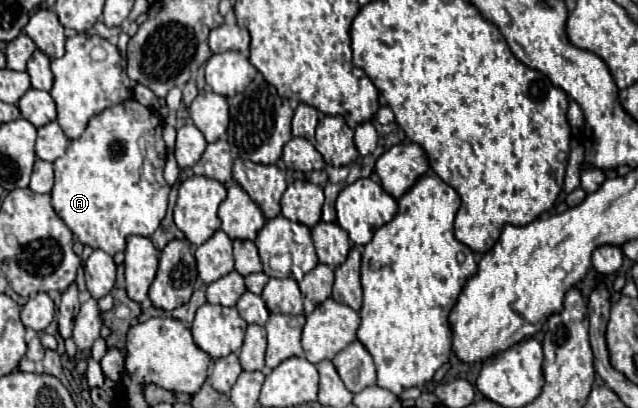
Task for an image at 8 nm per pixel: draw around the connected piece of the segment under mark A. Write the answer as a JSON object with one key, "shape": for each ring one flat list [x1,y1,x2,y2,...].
{"shape":[[136,100,110,106,90,118,84,134,54,162,52,206,78,242,114,256,124,250,128,236,150,236,160,226,170,194,162,178,164,156,162,118,154,110]]}

